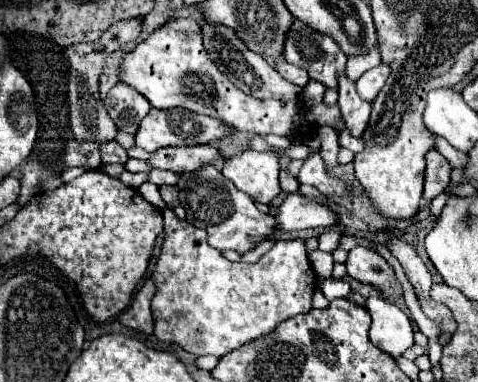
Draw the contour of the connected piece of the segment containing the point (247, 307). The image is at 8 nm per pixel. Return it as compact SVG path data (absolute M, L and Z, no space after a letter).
M163 209L163 219L165 241L153 271L157 293L151 305L155 319L155 337L159 341L177 343L185 351L195 355L223 357L243 343L269 335L281 321L299 313L307 313L311 309L311 295L317 289L317 275L307 259L303 239L277 241L275 247L255 263L233 263L207 243L207 235L203 229L197 229L187 221L179 221L171 209Z

